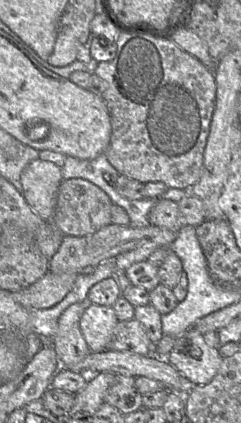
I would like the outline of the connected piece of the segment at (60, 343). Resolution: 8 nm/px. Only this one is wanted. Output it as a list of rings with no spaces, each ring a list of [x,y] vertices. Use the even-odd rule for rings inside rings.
[[[88,302],[70,305],[59,317],[56,335],[52,338],[58,362],[64,369],[80,372],[89,348],[80,330],[80,319]]]

